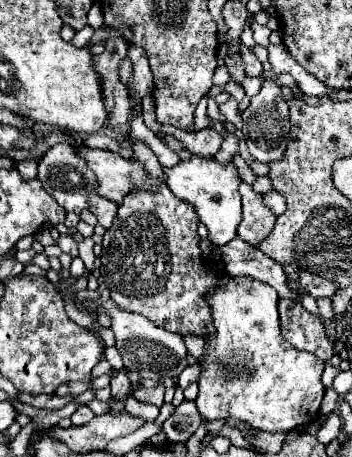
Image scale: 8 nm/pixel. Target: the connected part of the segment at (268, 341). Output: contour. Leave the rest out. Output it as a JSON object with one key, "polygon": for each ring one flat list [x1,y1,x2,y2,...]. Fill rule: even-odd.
{"polygon":[[225,275,215,287,215,291,205,295,209,307,213,307,213,327,215,333,203,337,205,339,205,353,199,359,201,375,199,395,197,395,197,409,205,419,241,419,249,425,269,431,269,433,289,433,297,427,309,425,319,417,319,405,325,395,321,375,325,369,325,361,317,359,311,353,301,353,293,349,279,331,279,311,273,287,265,287,257,279,247,279,245,275,229,277]]}

